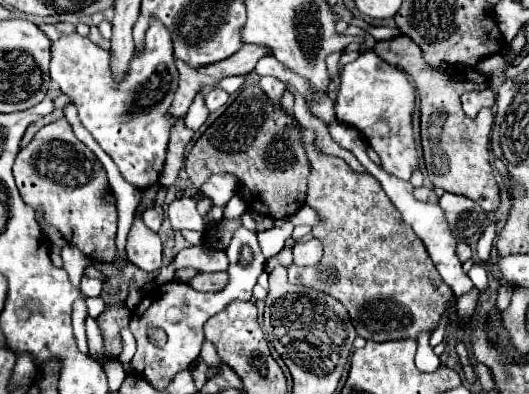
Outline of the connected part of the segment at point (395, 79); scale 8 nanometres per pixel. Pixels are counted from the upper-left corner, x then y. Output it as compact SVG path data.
M372 50L362 52L354 62L344 66L340 76L340 90L336 98L336 118L350 122L364 134L370 148L382 158L382 166L388 174L410 180L418 168L418 150L414 146L412 112L416 108L416 88L400 68L380 60Z

